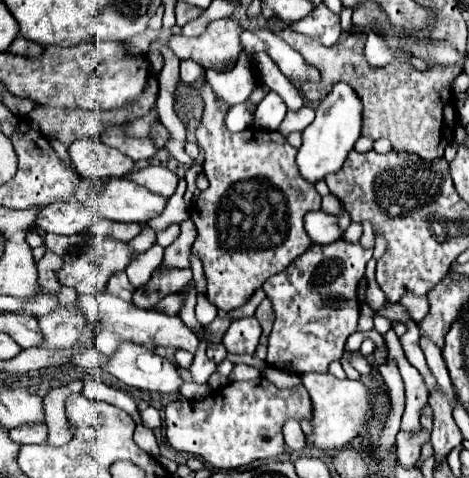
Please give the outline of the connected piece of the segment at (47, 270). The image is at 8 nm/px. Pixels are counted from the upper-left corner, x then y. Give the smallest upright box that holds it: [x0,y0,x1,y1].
[37,250,63,292]

